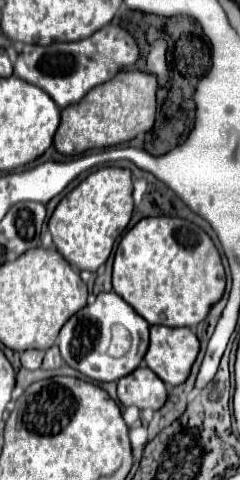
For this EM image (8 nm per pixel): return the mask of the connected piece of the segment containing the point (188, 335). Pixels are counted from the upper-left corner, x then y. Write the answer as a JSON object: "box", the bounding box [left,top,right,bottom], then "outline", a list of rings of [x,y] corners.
{"box":[144,326,198,386],"outline":[[[150,326],[150,348],[144,360],[166,384],[178,386],[188,378],[198,350],[198,338],[190,328]]]}

